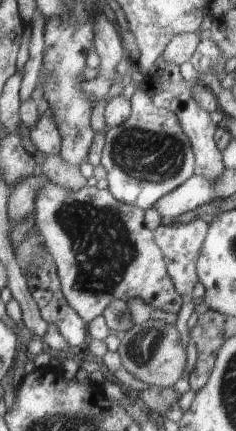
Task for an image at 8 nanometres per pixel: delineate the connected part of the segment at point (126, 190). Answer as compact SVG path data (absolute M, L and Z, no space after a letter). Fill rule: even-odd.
M143 86L136 89L130 98L130 104L131 113L127 121L106 131L106 144L102 151L100 164L107 170L108 190L117 201L147 209L152 207L154 201L195 175L194 153L189 138L181 129L177 116L156 106Z

